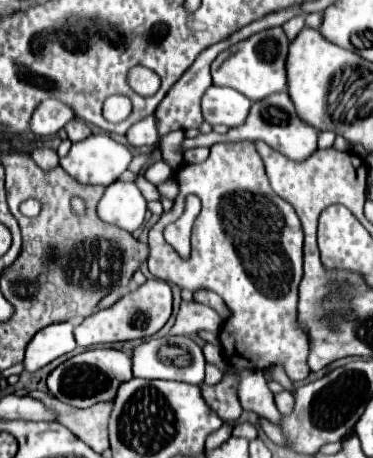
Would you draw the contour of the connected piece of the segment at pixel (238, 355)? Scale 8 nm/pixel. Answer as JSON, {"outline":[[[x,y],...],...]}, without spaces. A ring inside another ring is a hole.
{"outline":[[[251,141],[215,143],[211,147],[211,155],[207,161],[199,165],[183,165],[175,173],[175,177],[179,179],[179,187],[181,187],[175,199],[175,205],[169,213],[163,213],[161,219],[149,231],[149,271],[167,283],[179,285],[181,289],[183,287],[191,291],[211,289],[223,297],[231,315],[223,323],[223,329],[219,331],[219,341],[223,347],[223,355],[227,363],[231,363],[231,367],[239,367],[239,371],[255,371],[255,369],[269,369],[269,367],[281,365],[291,381],[305,379],[311,371],[307,367],[309,337],[297,321],[298,287],[303,275],[303,269],[301,269],[303,231],[301,231],[301,223],[295,209],[271,189],[269,179],[265,175],[263,161],[255,149],[255,143]],[[187,195],[197,195],[203,203],[203,209],[193,223],[191,255],[189,259],[183,259],[163,239],[163,229],[165,225],[177,221],[183,215]],[[265,273],[269,273],[271,277],[271,291],[267,297],[263,291]],[[275,273],[283,273],[283,279],[273,281]]]}

